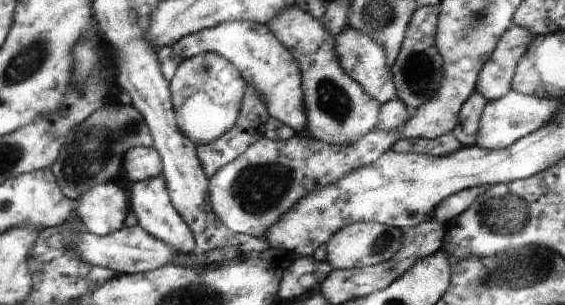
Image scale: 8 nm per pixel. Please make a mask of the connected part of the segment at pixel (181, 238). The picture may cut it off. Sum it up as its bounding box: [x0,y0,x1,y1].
[130,174,196,254]

